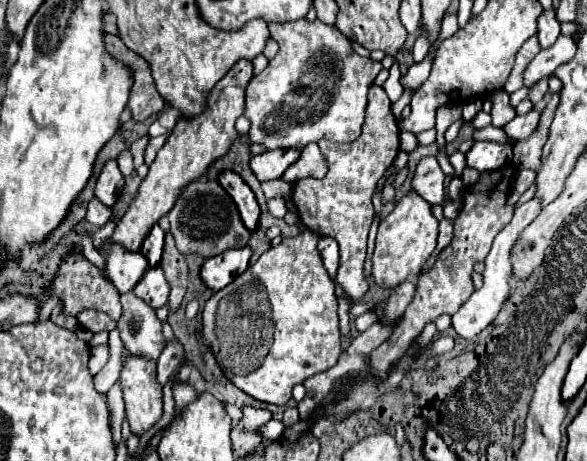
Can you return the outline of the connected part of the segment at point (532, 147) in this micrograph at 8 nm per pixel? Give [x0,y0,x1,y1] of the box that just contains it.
[513,101,559,171]

